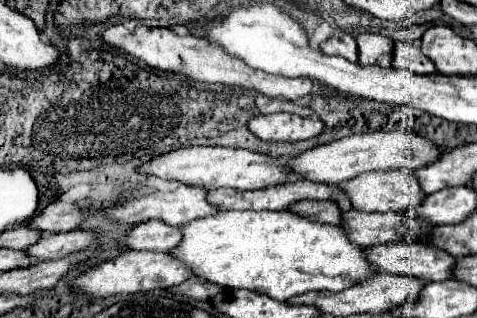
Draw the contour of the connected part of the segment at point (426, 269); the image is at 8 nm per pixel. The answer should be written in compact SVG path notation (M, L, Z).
M386 243L372 245L364 249L364 257L378 273L390 275L410 275L428 281L452 279L454 257L446 251L430 245L406 245L406 243Z

